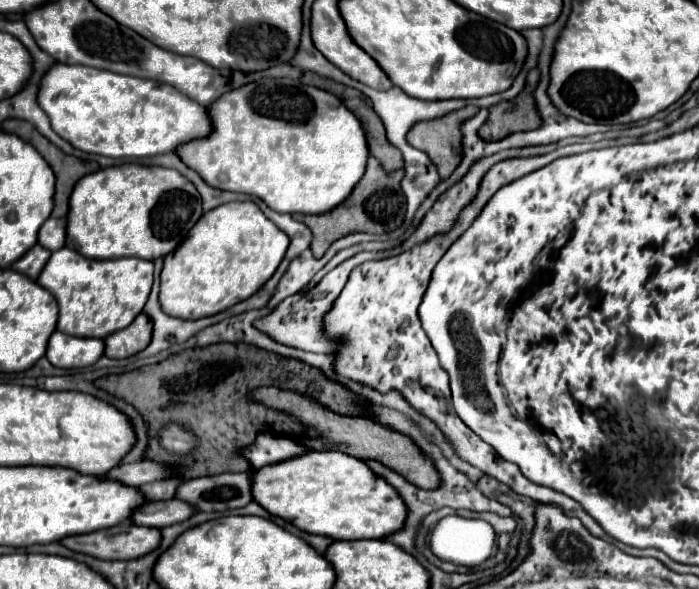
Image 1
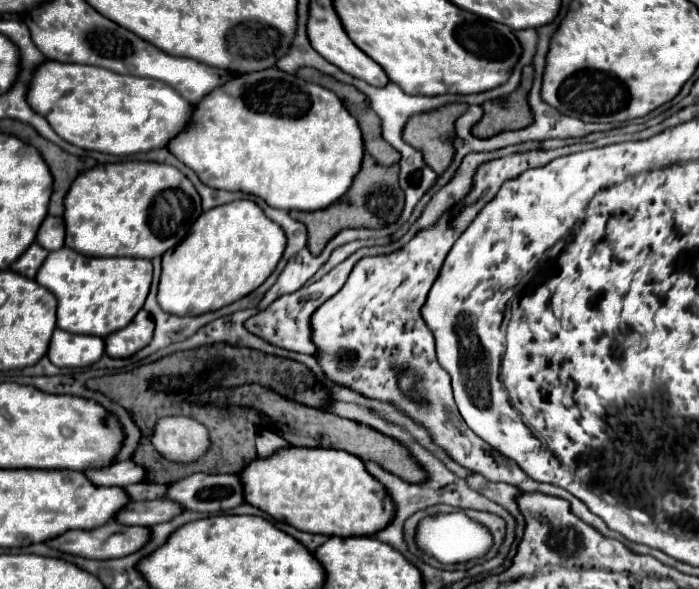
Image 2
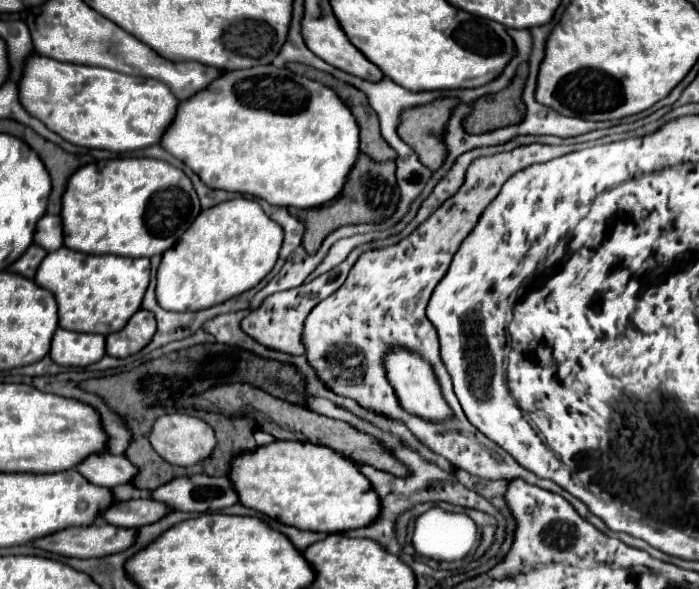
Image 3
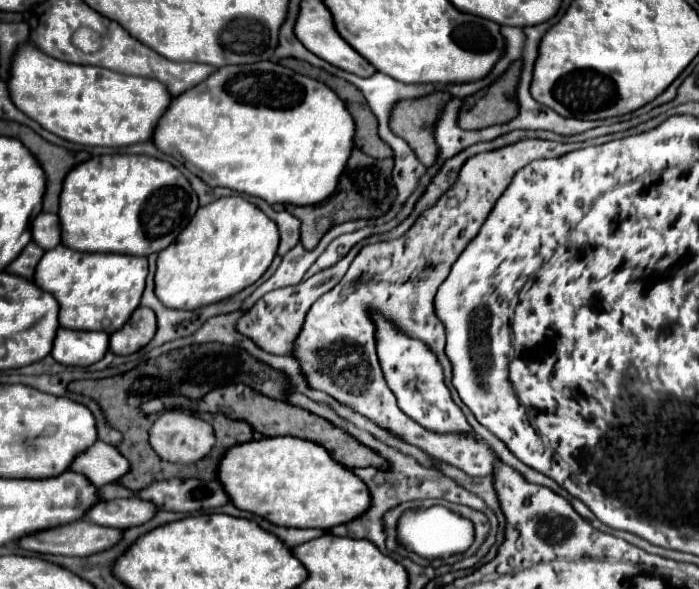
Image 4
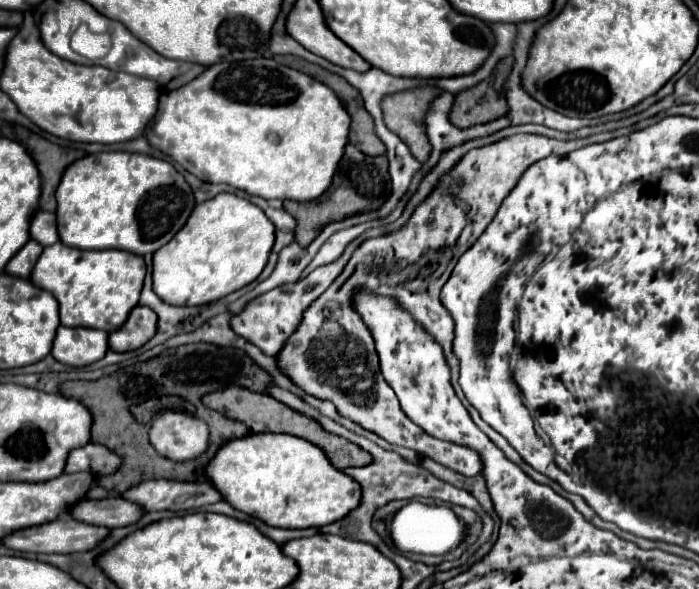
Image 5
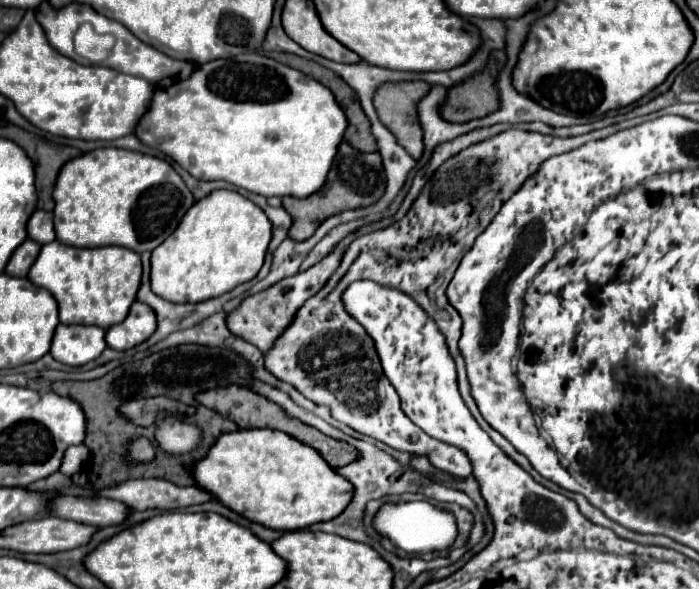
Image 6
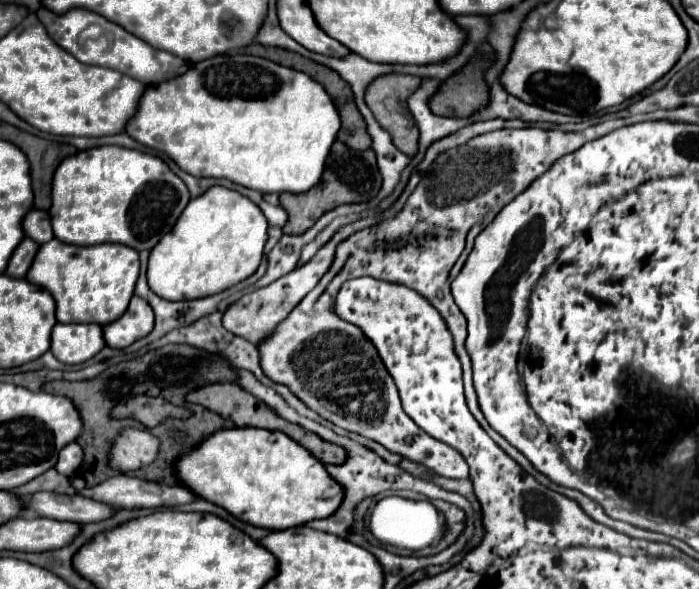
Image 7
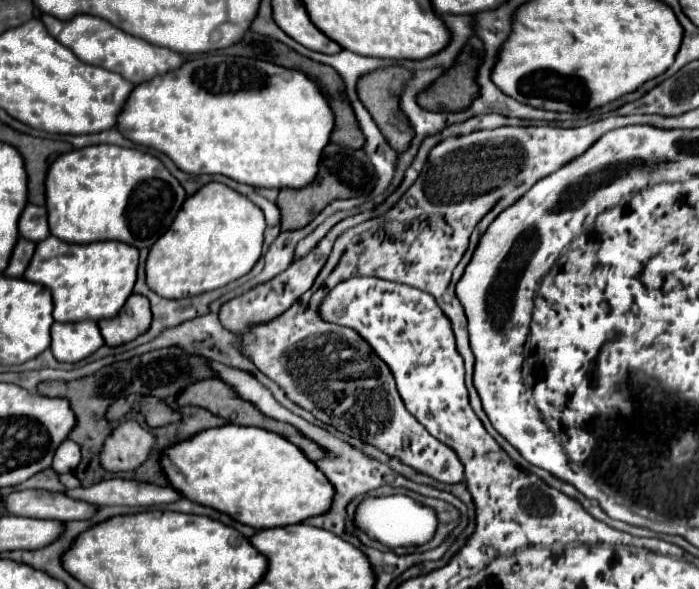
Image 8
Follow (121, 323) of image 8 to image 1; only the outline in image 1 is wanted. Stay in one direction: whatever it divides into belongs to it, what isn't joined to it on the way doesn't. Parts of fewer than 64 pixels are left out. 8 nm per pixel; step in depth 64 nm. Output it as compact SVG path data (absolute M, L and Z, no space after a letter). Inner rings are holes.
M140 314L132 326L108 336L106 342L106 356L108 358L130 358L144 350L152 340L152 322L146 314Z

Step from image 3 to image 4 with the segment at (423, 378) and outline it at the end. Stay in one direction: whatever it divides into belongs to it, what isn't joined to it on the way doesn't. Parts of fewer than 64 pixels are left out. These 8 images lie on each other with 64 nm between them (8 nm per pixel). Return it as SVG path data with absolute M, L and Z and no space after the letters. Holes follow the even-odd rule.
M374 316L376 320L376 340L378 340L378 358L384 372L384 378L390 390L398 398L398 406L418 424L434 432L470 432L468 422L460 408L452 402L450 392L444 384L442 368L432 354L432 350L420 340L410 340L402 332L398 332L384 318Z

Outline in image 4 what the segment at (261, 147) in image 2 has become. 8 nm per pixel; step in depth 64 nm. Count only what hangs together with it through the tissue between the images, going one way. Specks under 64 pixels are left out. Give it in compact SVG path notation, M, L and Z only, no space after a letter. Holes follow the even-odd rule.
M276 62L224 66L208 80L172 98L168 112L156 126L152 142L164 154L180 160L192 174L208 186L224 186L250 196L260 196L268 204L312 206L328 200L354 150L356 124L344 102L326 84L296 74Z

